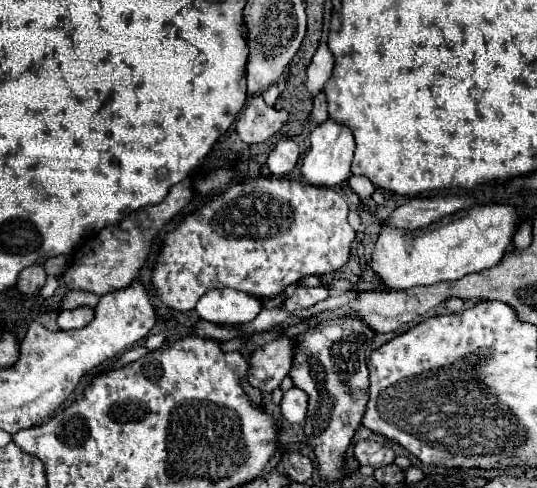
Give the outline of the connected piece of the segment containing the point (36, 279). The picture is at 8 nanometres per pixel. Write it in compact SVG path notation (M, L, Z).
M32 265L32 267L26 267L20 277L18 277L18 283L16 287L22 291L22 295L36 295L38 289L46 283L46 271L42 265Z

